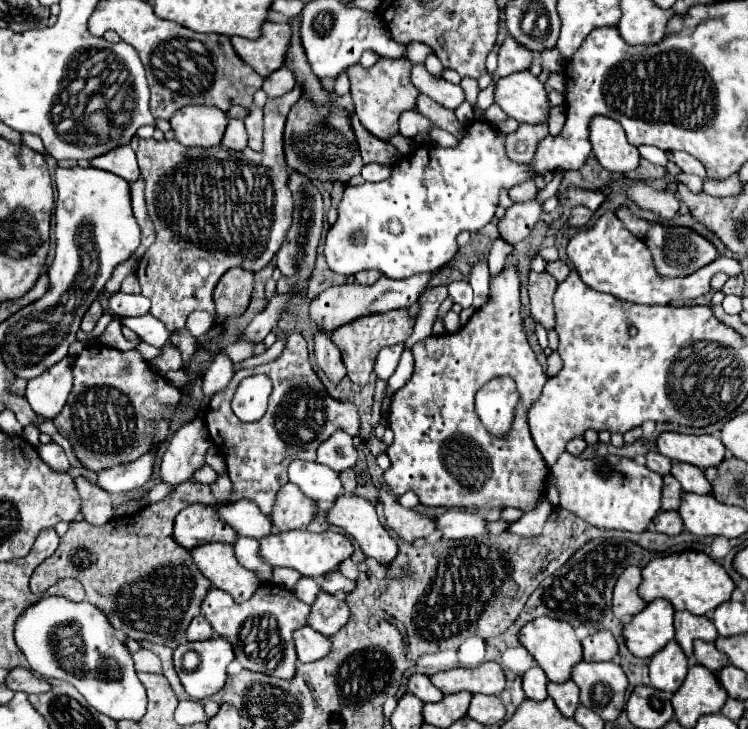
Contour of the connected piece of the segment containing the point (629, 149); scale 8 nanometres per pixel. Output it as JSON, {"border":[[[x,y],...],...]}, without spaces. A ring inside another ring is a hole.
{"border":[[[593,116],[589,122],[589,140],[599,164],[609,172],[631,172],[639,164],[639,152],[625,138],[619,122],[605,116]]]}

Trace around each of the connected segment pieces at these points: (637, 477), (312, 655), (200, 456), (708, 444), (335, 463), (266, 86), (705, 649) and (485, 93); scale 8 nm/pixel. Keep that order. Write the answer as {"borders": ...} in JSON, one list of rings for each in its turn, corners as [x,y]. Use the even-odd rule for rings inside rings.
{"borders":[[[[563,452],[553,466],[555,466],[553,482],[559,492],[559,506],[573,512],[591,526],[643,532],[647,530],[653,516],[661,510],[663,478],[657,472],[651,472],[647,466],[639,466],[629,458],[617,454],[607,456],[597,454],[597,458],[581,458]]],[[[309,626],[297,628],[297,632],[293,632],[293,642],[295,642],[299,662],[315,662],[331,650],[329,638],[325,638],[323,634],[315,632]]],[[[195,418],[187,424],[183,424],[181,428],[177,428],[167,444],[167,450],[161,458],[161,478],[167,484],[181,484],[191,480],[193,470],[201,468],[201,464],[205,464],[205,452],[213,442],[209,440],[209,432],[205,428],[205,420],[203,418]]],[[[663,432],[657,438],[657,450],[679,462],[689,462],[699,468],[709,468],[719,464],[725,458],[725,446],[719,438],[705,434],[679,434],[679,432]]],[[[343,430],[333,432],[333,436],[325,440],[325,444],[319,444],[317,462],[333,468],[335,472],[353,468],[357,462],[357,448],[353,444],[353,438]]],[[[283,66],[279,70],[275,70],[273,74],[269,74],[263,82],[263,90],[267,92],[269,98],[275,98],[275,96],[289,92],[293,86],[295,86],[293,74],[291,74],[291,70],[285,70]]],[[[695,640],[695,650],[693,650],[693,658],[695,662],[703,664],[705,668],[709,668],[711,672],[719,672],[721,668],[725,668],[729,664],[729,658],[719,652],[715,648],[713,642],[703,642],[703,640]]],[[[489,86],[489,88],[481,90],[481,92],[479,92],[479,96],[477,96],[477,108],[479,108],[481,112],[483,112],[483,110],[487,110],[491,104],[493,104],[493,86]]]]}

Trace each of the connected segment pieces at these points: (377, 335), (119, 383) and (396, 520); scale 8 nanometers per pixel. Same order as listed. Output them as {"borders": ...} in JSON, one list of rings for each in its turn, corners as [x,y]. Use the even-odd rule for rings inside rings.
{"borders":[[[[401,308],[401,310],[389,310],[389,312],[381,312],[381,314],[369,314],[369,316],[361,316],[359,320],[353,320],[349,324],[343,324],[341,328],[335,328],[331,338],[333,342],[341,348],[343,354],[343,362],[347,366],[347,374],[355,384],[367,384],[371,370],[373,370],[373,362],[375,356],[381,348],[385,346],[393,346],[393,344],[403,344],[411,332],[413,332],[413,324],[415,324],[415,316],[409,314],[409,310]]],[[[103,344],[85,346],[73,363],[71,394],[63,412],[55,418],[55,428],[71,442],[77,460],[87,470],[99,472],[137,460],[151,448],[153,438],[165,442],[169,426],[153,428],[151,420],[161,416],[165,404],[177,404],[179,398],[181,392],[153,374],[139,354],[125,354]],[[129,364],[133,364],[133,372],[125,372]]],[[[381,490],[379,492],[379,500],[385,506],[385,518],[387,524],[397,532],[397,536],[405,542],[415,542],[419,538],[425,538],[427,534],[431,534],[435,530],[435,522],[433,518],[421,516],[415,510],[407,510],[403,508],[397,498],[391,492]]]]}

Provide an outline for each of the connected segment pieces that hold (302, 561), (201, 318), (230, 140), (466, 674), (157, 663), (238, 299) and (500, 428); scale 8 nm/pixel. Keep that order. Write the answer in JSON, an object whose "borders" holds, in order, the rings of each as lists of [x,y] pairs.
{"borders":[[[[293,530],[293,532],[277,532],[269,534],[259,540],[259,556],[269,564],[269,566],[287,566],[293,570],[299,570],[303,576],[319,578],[325,576],[327,572],[335,570],[341,560],[349,558],[353,554],[353,546],[347,536],[337,534],[337,532],[307,532],[307,530]]],[[[193,312],[189,318],[187,318],[187,330],[193,334],[193,336],[201,336],[203,332],[207,332],[213,324],[213,316],[205,314],[205,312]]],[[[231,118],[229,120],[229,126],[227,126],[225,136],[223,136],[223,144],[229,150],[243,150],[243,148],[247,148],[247,132],[245,132],[243,120],[239,120],[239,118]]],[[[485,662],[477,668],[451,668],[431,676],[431,682],[443,692],[453,694],[467,690],[471,694],[495,694],[499,696],[505,688],[505,674],[497,662]]],[[[151,650],[135,652],[135,654],[133,654],[133,660],[135,660],[137,672],[155,672],[155,674],[161,672],[161,660],[159,660],[159,656],[153,654]]],[[[231,268],[221,276],[215,286],[213,300],[217,306],[217,316],[237,316],[241,314],[251,298],[253,288],[253,274],[245,268]]],[[[509,378],[489,380],[475,396],[475,410],[483,426],[497,438],[505,438],[513,424],[513,410],[520,400],[517,386]]]]}

